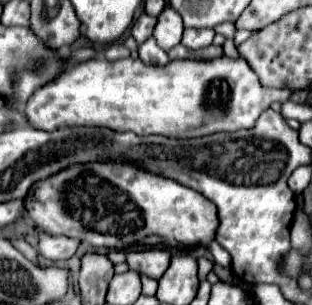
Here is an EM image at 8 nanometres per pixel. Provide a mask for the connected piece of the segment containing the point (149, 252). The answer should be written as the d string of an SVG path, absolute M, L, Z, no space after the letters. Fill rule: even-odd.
M146 249L126 255L126 263L130 271L136 271L138 275L146 275L152 279L158 279L164 275L164 271L170 265L170 251L168 249Z

